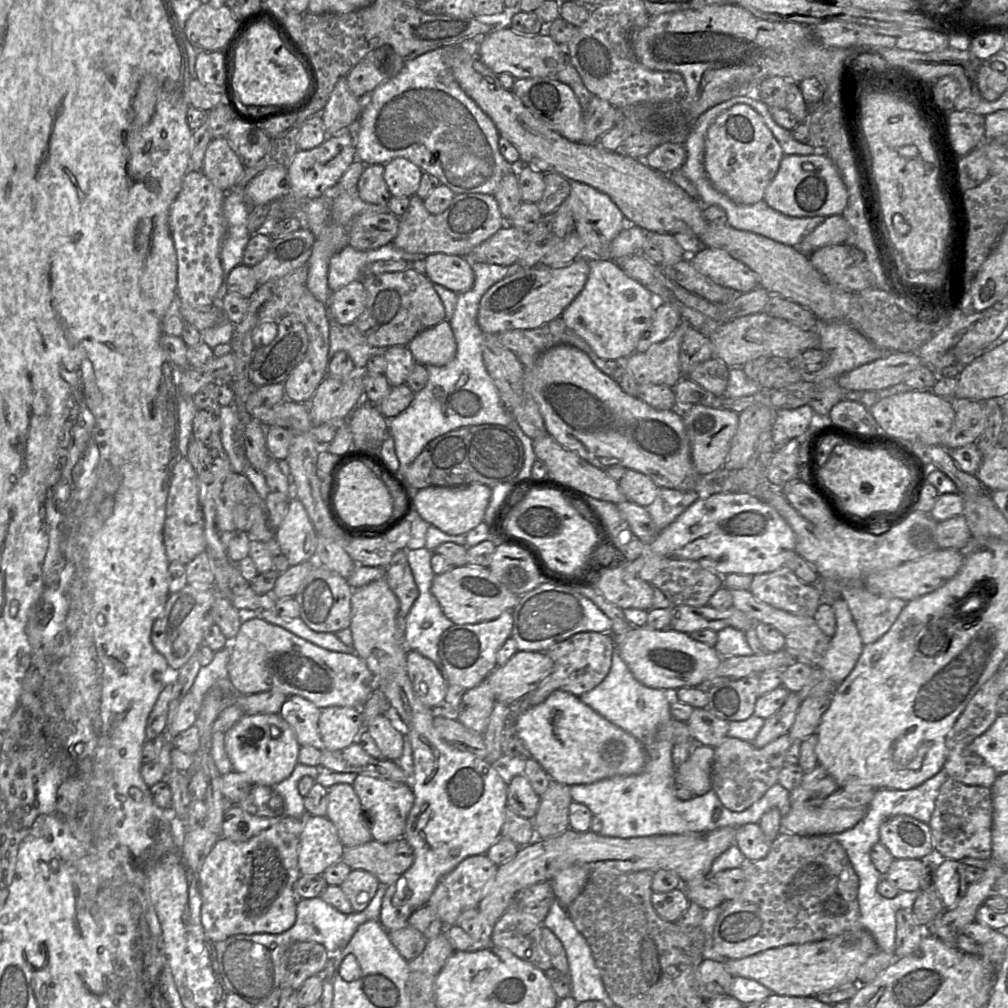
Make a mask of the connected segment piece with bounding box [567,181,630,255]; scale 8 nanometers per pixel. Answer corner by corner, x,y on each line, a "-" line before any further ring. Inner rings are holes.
571,181
571,190
567,197
575,218
575,232
586,247
586,252
591,255
602,255
611,241
623,228
630,228
630,223
622,214
610,197
599,190
576,181

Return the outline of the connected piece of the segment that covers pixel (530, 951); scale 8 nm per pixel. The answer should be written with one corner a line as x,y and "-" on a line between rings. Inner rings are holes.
507,909
493,926
491,943
546,971
553,966
541,941
541,929
542,923
534,917

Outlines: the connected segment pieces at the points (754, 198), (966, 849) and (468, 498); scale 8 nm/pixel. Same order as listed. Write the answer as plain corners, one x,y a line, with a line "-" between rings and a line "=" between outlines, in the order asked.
746,104
734,105
720,114
707,131
704,151
707,176
716,190
738,205
752,205
764,199
765,190
775,177
783,156
778,141
762,117
=
947,778
939,789
935,808
928,823
934,851
943,859
991,858
992,796
991,788
963,784
=
482,483
458,487
429,486
414,491
414,509
430,525
449,535
466,535
479,525
491,497
491,488

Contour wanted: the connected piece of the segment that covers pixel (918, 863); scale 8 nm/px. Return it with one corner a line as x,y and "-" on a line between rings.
894,859
886,878
899,891
919,891
922,879
930,872
925,859

